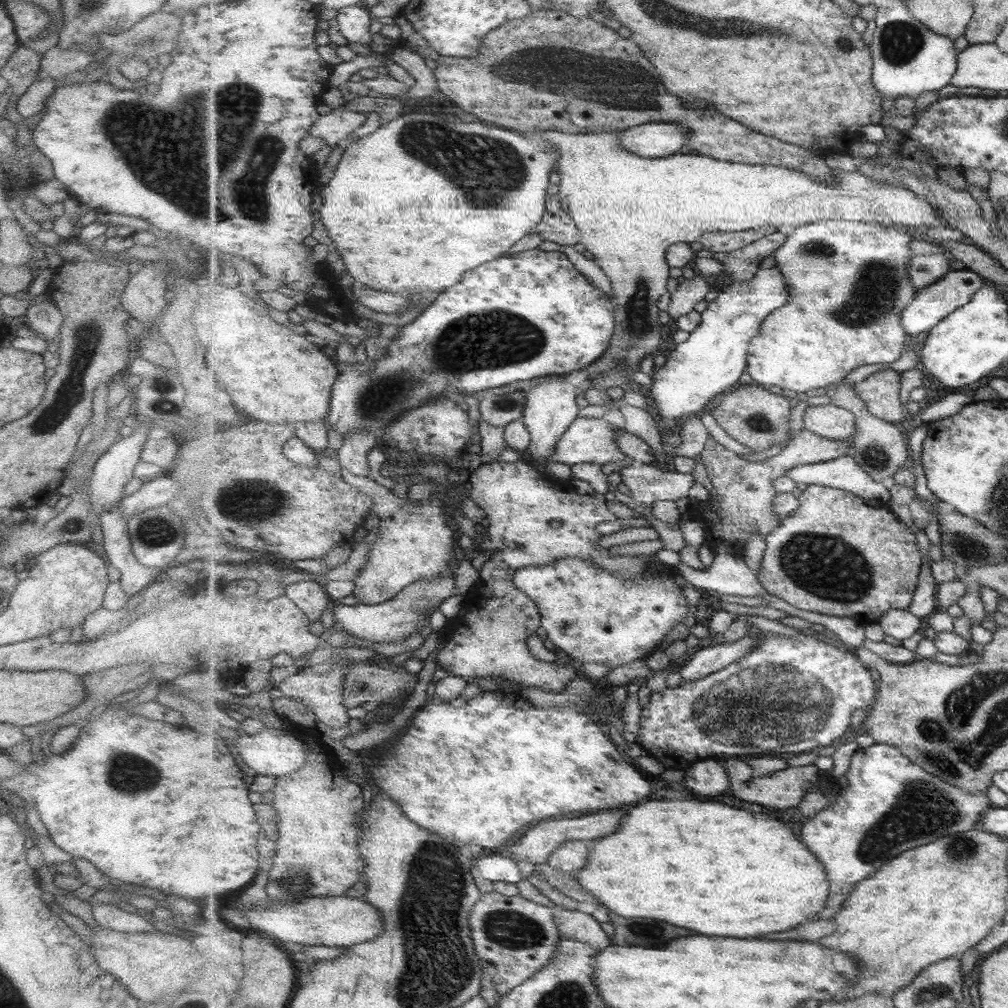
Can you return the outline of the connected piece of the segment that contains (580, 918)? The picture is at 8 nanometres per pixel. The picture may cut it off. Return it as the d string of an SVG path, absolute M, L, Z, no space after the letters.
M557 909L556 914L555 922L563 937L590 944L599 951L613 944L600 922L589 913Z

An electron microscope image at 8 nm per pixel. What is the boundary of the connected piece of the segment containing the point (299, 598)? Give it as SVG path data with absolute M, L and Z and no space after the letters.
M299 581L289 583L285 587L285 595L299 607L315 622L321 618L323 610L329 606L329 590L323 590L321 584L315 581Z

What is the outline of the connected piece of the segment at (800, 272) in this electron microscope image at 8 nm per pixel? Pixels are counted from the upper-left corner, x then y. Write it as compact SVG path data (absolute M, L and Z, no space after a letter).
M826 220L818 223L811 223L792 231L789 231L785 244L774 252L775 267L782 271L783 277L787 279L787 287L791 288L791 301L787 306L775 310L765 322L761 334L751 340L749 346L749 360L747 360L748 373L760 386L778 386L779 388L792 390L794 392L809 392L813 388L825 388L833 384L839 384L847 374L857 370L859 366L871 364L891 364L901 358L901 354L909 347L912 338L903 328L903 311L913 302L918 292L914 283L911 282L909 265L912 261L913 250L911 244L913 235L907 234L906 230L890 227L881 223L864 223L846 220Z

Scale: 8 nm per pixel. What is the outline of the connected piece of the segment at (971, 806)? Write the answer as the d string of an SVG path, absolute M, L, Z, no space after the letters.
M887 743L858 747L852 754L846 778L849 785L843 789L843 796L815 816L809 817L809 821L802 828L803 840L825 864L831 881L828 907L814 920L834 918L853 895L857 885L871 878L884 864L904 852L950 835L979 829L979 820L984 812L993 807L987 794L969 794L963 788L951 786L951 783L937 778L917 763L913 763L898 747Z

